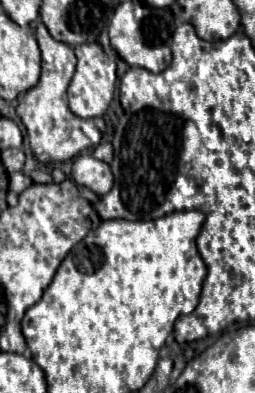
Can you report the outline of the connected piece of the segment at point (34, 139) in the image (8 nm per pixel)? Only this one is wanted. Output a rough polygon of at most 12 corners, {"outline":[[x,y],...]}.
{"outline":[[44,24],[42,76],[16,112],[40,162],[60,164],[96,148],[102,118],[68,108],[72,46]]}

